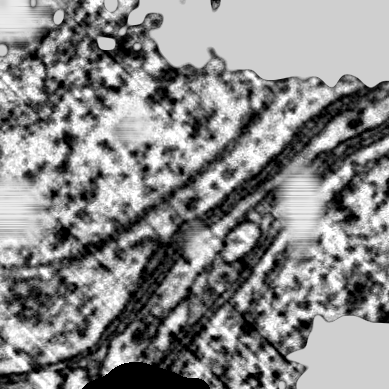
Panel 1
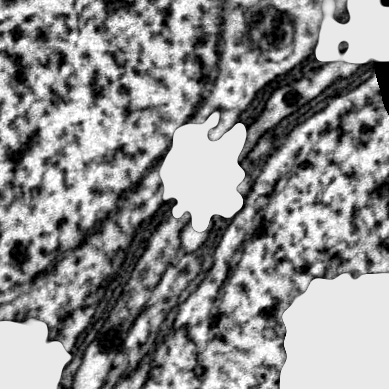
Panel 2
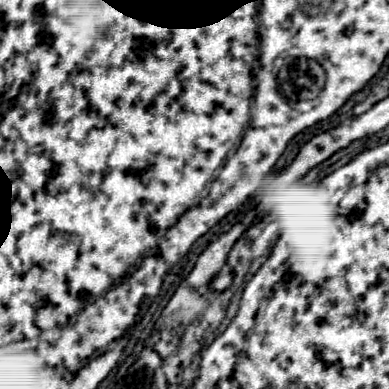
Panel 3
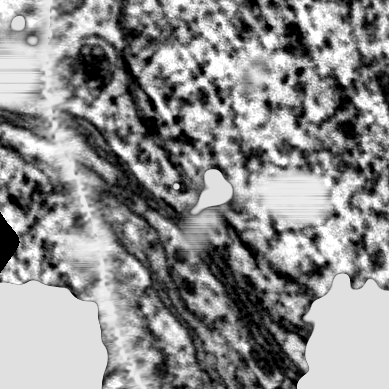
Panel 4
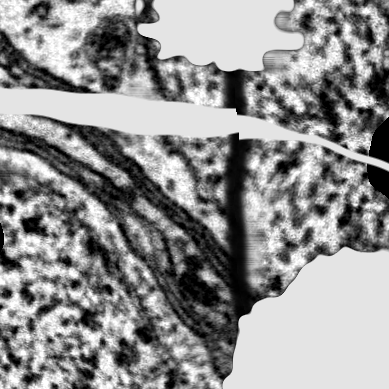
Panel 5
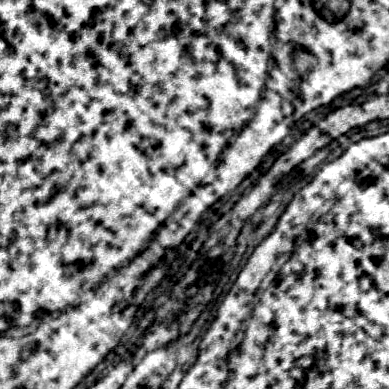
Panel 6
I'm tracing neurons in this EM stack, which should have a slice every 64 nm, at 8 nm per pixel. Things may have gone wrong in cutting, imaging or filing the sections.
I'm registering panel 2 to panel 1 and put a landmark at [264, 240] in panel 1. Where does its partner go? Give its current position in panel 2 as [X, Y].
[220, 228]

